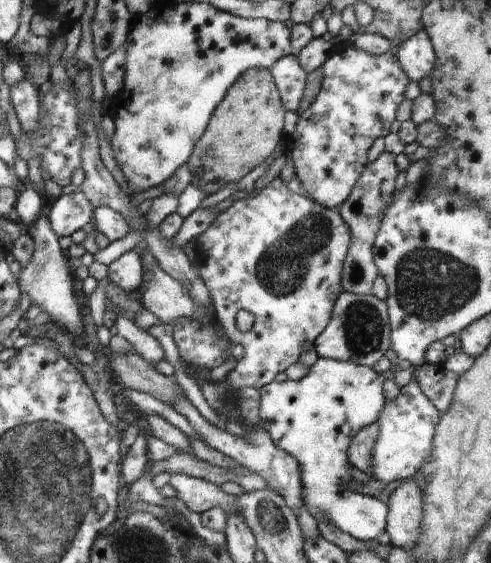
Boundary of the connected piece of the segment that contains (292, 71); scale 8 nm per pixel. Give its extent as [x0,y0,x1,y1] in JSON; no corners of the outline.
[270,55,307,112]

